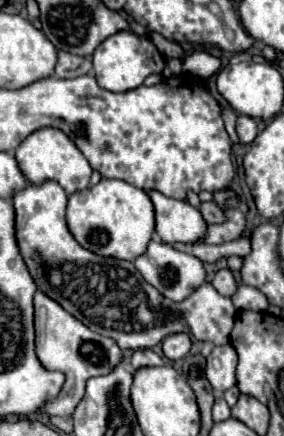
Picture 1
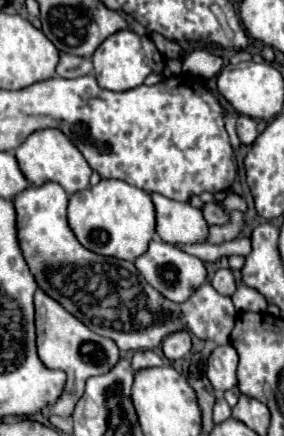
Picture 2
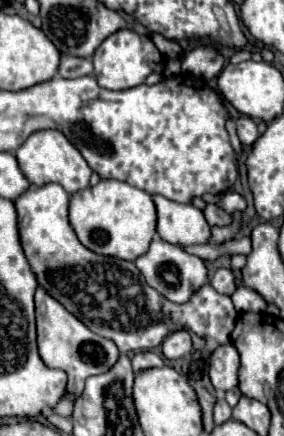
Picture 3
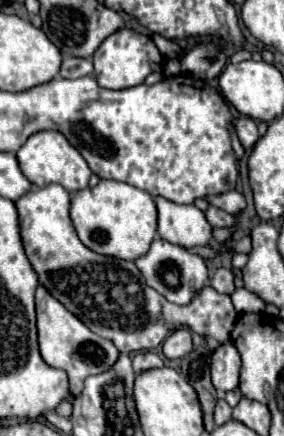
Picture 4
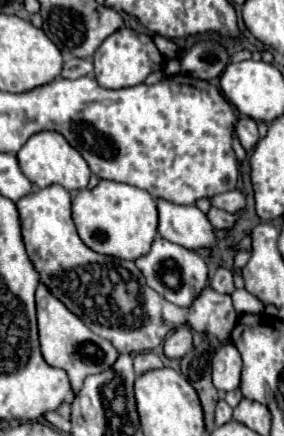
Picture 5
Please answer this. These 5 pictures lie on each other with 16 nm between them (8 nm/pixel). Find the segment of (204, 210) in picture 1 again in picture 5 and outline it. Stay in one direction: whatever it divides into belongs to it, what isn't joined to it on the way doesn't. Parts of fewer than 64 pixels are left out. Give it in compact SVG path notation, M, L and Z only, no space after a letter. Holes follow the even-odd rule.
M212 206L206 216L208 216L208 220L210 220L210 224L212 224L214 228L230 230L230 228L236 224L236 220L242 216L242 210L236 212L236 214L230 214L230 212L226 212L226 210L220 210L220 208L214 208L214 206Z

